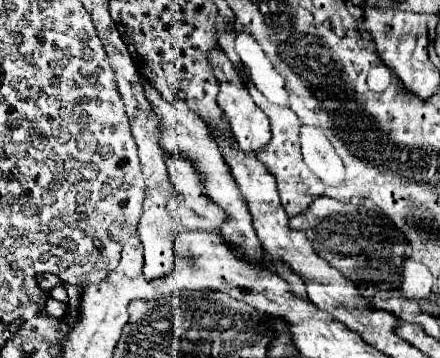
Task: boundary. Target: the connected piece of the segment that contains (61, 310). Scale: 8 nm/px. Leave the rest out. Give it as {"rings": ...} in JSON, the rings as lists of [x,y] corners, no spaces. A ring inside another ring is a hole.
{"rings":[[[51,298],[45,310],[47,310],[47,314],[49,314],[49,316],[53,316],[53,318],[63,318],[63,316],[67,314],[67,310],[69,310],[69,308],[67,308],[67,304],[57,302],[57,300],[53,300],[53,298]]]}

